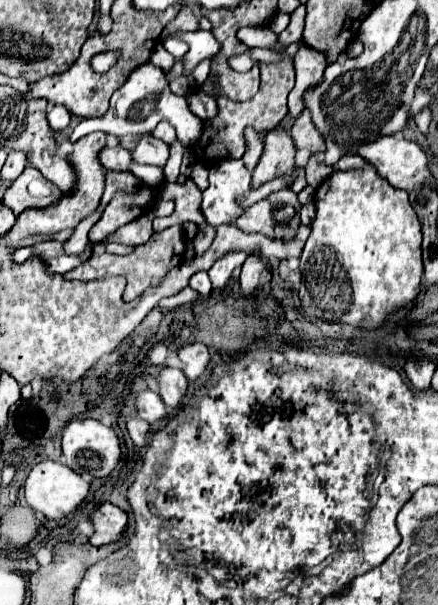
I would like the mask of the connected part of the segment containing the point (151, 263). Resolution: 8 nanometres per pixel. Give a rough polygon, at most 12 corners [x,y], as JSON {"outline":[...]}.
{"outline":[[182,227],[154,233],[130,255],[94,255],[66,279],[124,275],[124,301],[182,265]]}

